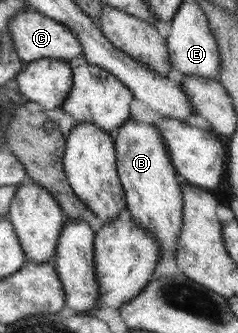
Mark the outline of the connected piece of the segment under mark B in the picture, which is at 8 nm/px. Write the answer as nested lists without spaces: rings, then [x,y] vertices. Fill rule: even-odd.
[[[127,120],[119,127],[118,135],[114,139],[116,167],[120,183],[124,187],[126,202],[125,208],[132,219],[135,219],[136,226],[142,226],[148,230],[148,234],[156,235],[159,240],[161,258],[176,252],[176,245],[179,243],[179,236],[183,230],[183,188],[176,182],[178,174],[172,164],[170,153],[167,152],[166,141],[163,141],[163,134],[159,132],[158,125],[154,123],[138,124]]]

